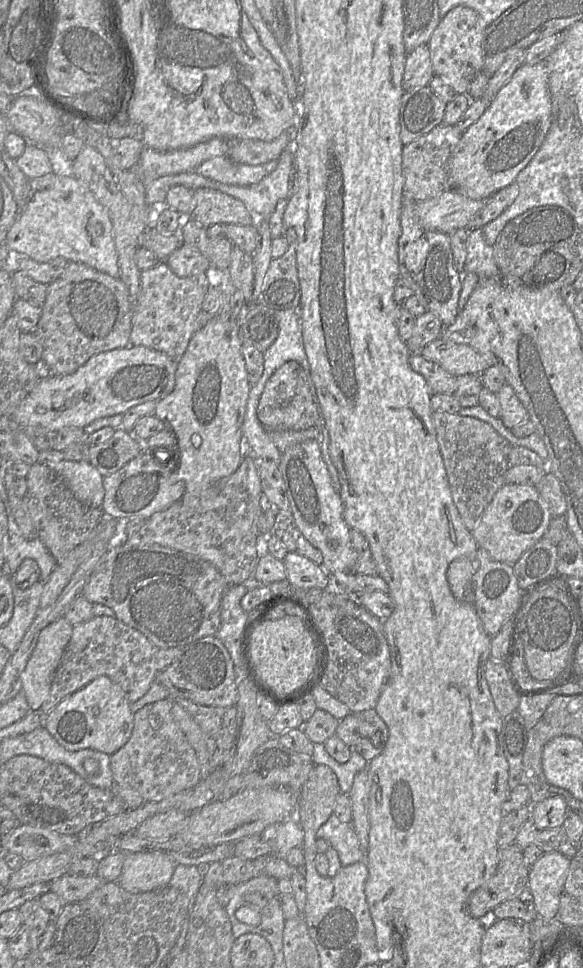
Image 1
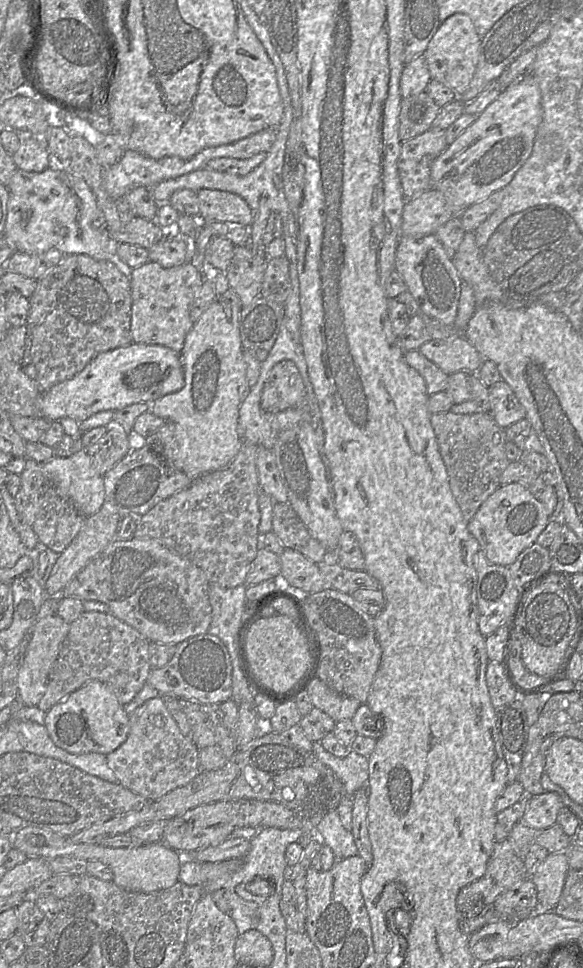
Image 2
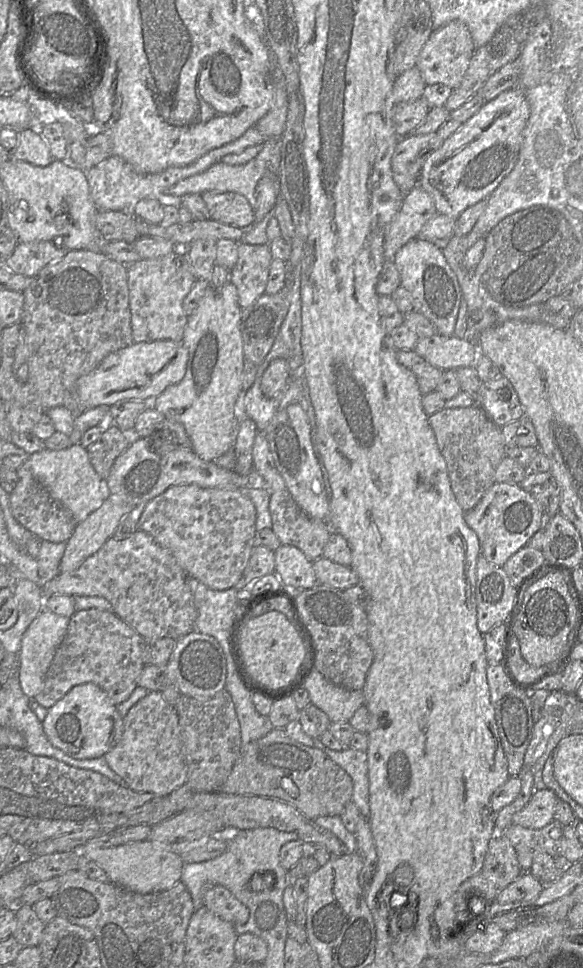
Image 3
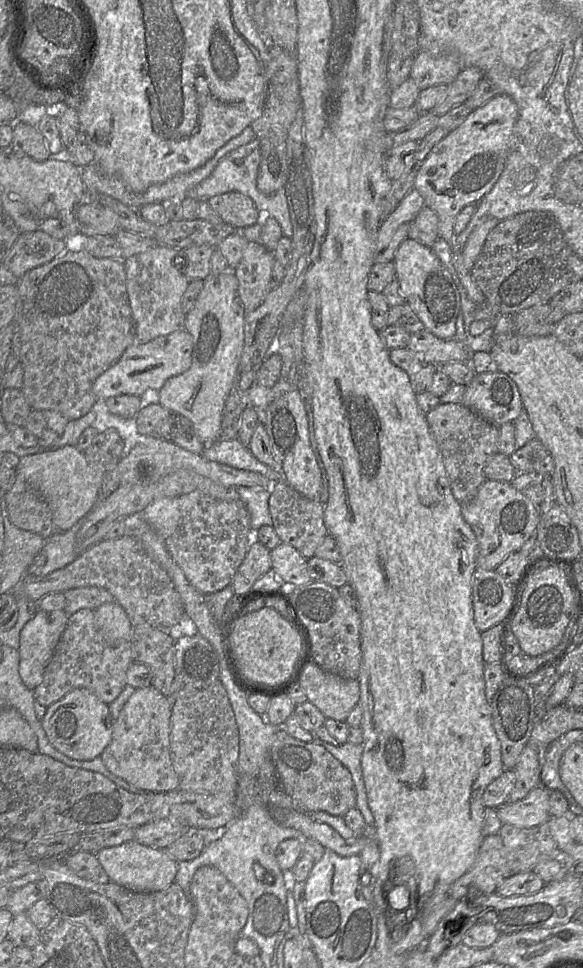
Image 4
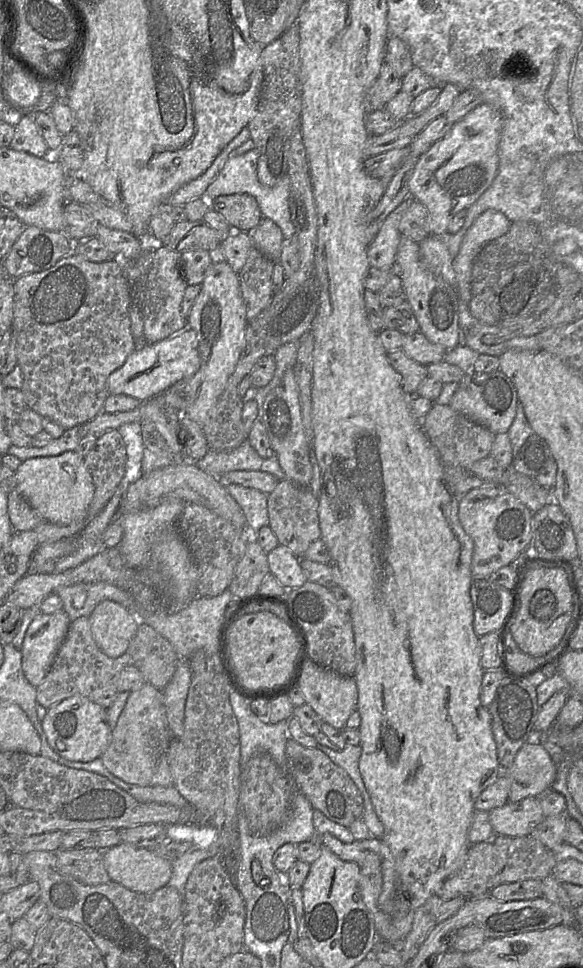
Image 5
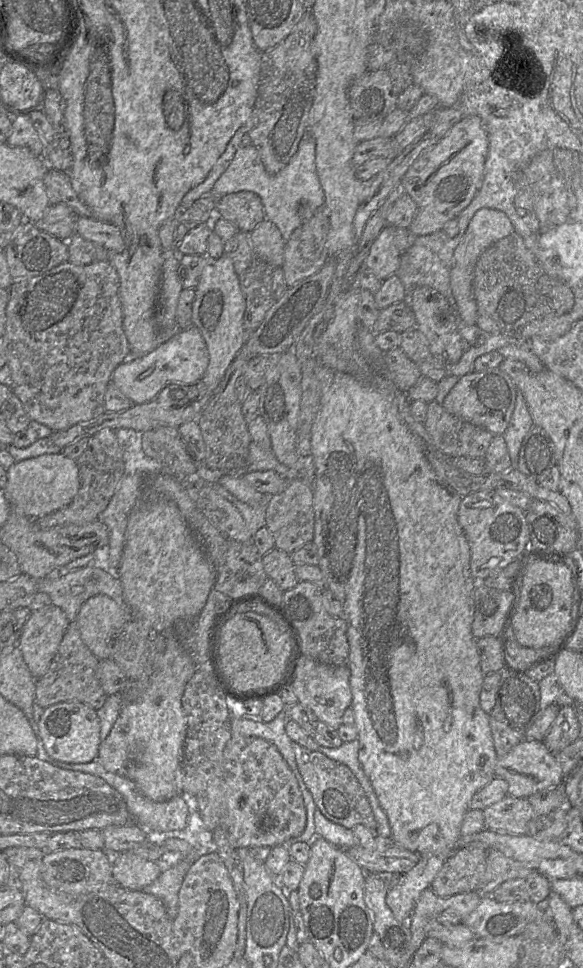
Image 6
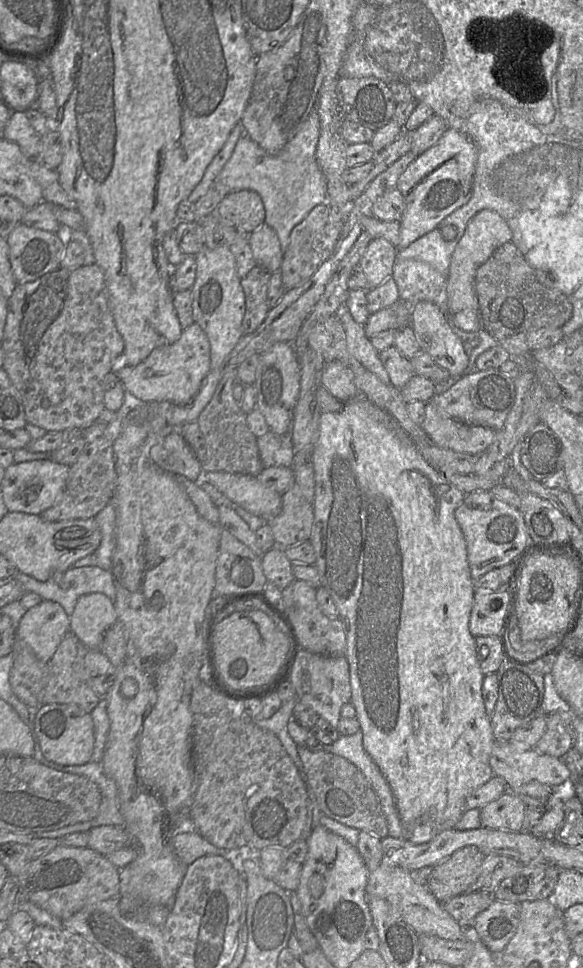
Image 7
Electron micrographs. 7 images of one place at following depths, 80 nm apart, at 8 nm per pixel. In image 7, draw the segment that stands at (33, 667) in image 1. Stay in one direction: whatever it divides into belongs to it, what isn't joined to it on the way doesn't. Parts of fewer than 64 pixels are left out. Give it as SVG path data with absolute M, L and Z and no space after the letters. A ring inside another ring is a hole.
M43 599L26 610L16 629L16 637L24 641L38 659L49 663L68 631L70 616L63 607Z

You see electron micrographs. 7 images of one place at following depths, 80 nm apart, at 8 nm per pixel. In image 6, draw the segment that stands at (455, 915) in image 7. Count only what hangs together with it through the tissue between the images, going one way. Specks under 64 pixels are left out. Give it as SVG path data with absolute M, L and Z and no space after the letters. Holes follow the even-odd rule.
M431 887L425 889L409 920L414 951L426 939L425 926L428 921L435 919L444 925L462 924L463 920L477 908L482 896L479 892L472 891L441 898Z

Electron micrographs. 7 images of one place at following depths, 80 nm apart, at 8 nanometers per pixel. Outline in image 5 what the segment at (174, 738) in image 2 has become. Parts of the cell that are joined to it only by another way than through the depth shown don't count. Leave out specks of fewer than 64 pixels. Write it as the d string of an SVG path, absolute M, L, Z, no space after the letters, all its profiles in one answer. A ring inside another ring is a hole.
M146 683L140 689L130 692L101 760L113 775L126 783L139 786L173 786L169 766L171 740L172 733L162 690Z

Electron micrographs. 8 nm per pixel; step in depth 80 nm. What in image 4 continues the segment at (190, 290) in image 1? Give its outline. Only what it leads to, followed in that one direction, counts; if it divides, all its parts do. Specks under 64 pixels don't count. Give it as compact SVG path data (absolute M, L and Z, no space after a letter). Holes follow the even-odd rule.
M156 245L145 253L127 258L124 262L127 277L127 291L134 321L135 342L147 343L157 337L166 336L185 329L187 314L182 309L182 298L191 281L185 273L181 272L175 266L174 260L176 257L183 257L184 264L186 265L185 250Z

